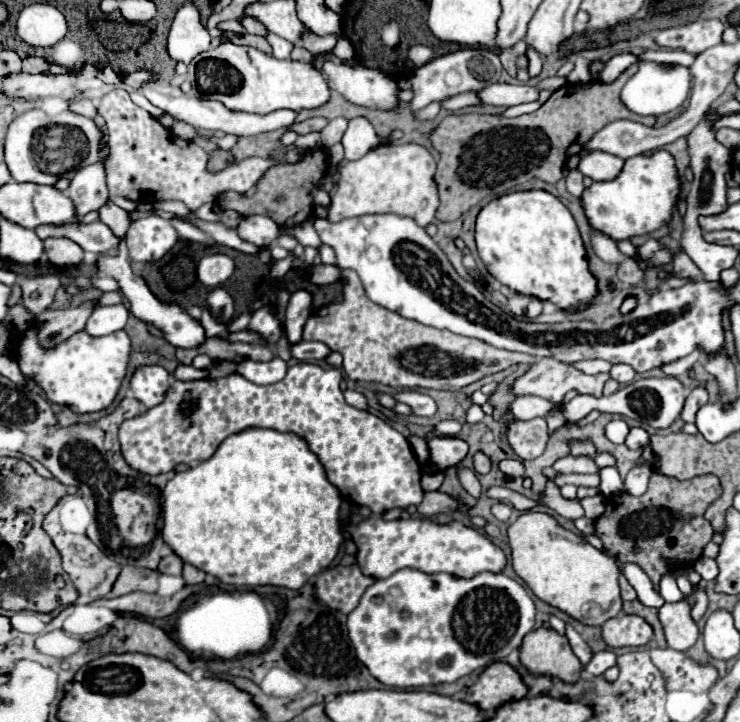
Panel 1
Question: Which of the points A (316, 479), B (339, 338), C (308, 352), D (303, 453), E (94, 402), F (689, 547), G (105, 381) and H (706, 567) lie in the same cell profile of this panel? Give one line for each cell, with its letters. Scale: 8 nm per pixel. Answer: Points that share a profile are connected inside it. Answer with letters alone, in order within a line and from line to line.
A D
B
C
E G
F
H

